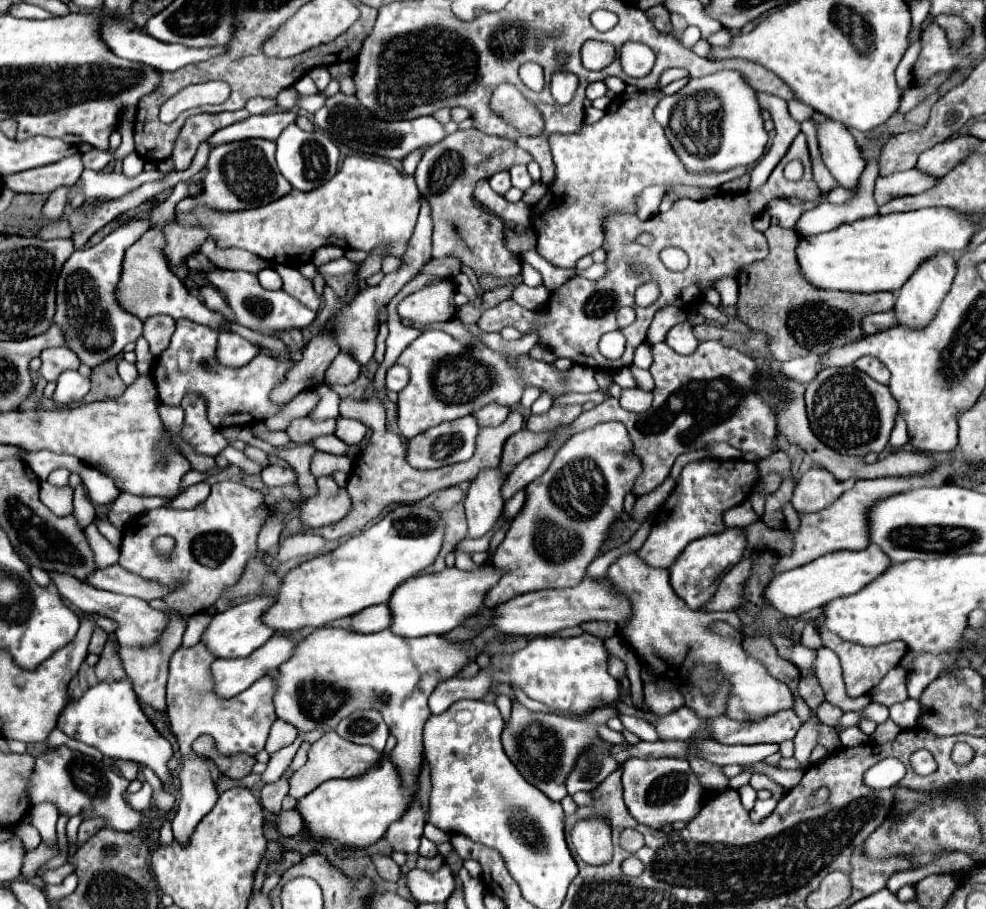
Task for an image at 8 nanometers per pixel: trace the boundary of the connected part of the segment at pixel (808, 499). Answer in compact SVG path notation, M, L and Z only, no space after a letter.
M815 467L809 469L795 485L793 491L793 507L799 513L817 513L835 503L847 489L855 485L855 477L847 481L837 481L833 475L827 475L827 471Z

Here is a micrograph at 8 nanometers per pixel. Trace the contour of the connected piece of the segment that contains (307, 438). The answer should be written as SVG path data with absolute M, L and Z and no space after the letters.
M301 417L294 419L285 432L293 443L301 443L303 445L303 443L311 443L313 439L317 439L321 435L335 433L335 423L337 423L337 419L311 423L307 417Z

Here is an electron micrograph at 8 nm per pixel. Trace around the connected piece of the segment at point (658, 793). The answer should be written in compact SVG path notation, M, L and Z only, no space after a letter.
M679 757L627 759L623 763L623 787L629 813L651 829L661 829L675 821L691 821L711 797L711 793L701 787L699 777L693 773L687 759Z

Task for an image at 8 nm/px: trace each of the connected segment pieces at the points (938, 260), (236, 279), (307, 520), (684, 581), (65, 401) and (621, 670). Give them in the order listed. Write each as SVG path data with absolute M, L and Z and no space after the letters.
M935 255L935 259L923 263L923 267L919 267L919 271L915 271L915 275L911 275L911 279L899 289L895 303L897 325L907 329L923 329L935 317L935 311L949 293L955 273L957 273L957 261L953 255L941 255L941 257Z
M216 269L206 273L206 277L219 291L225 293L229 307L233 309L237 323L259 331L259 333L271 333L271 331L281 331L281 329L303 329L311 325L317 317L315 311L307 309L303 303L287 295L283 289L279 291L269 291L263 289L257 275L247 273L247 271L229 271Z
M331 475L317 479L319 493L311 499L303 499L301 521L309 529L319 529L325 525L339 523L351 511L351 497L345 489L335 487Z
M727 527L721 533L715 535L705 535L699 541L693 541L685 547L685 551L679 555L679 561L675 561L669 571L671 571L671 585L675 593L693 609L699 611L709 603L709 599L715 595L721 575L729 571L729 567L735 567L747 547L747 537L741 527Z
M65 371L57 379L57 389L53 393L53 401L57 405L73 405L79 403L91 387L91 381L81 377L77 371Z
M611 655L611 663L609 663L609 671L611 671L611 675L613 675L615 679L623 679L623 677L627 677L625 669L627 669L625 663L623 663L619 657Z

